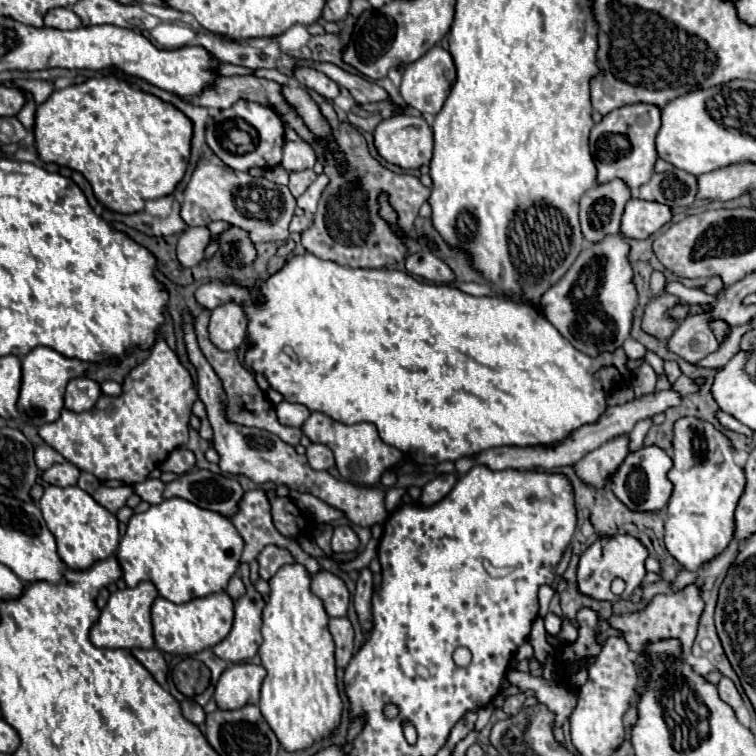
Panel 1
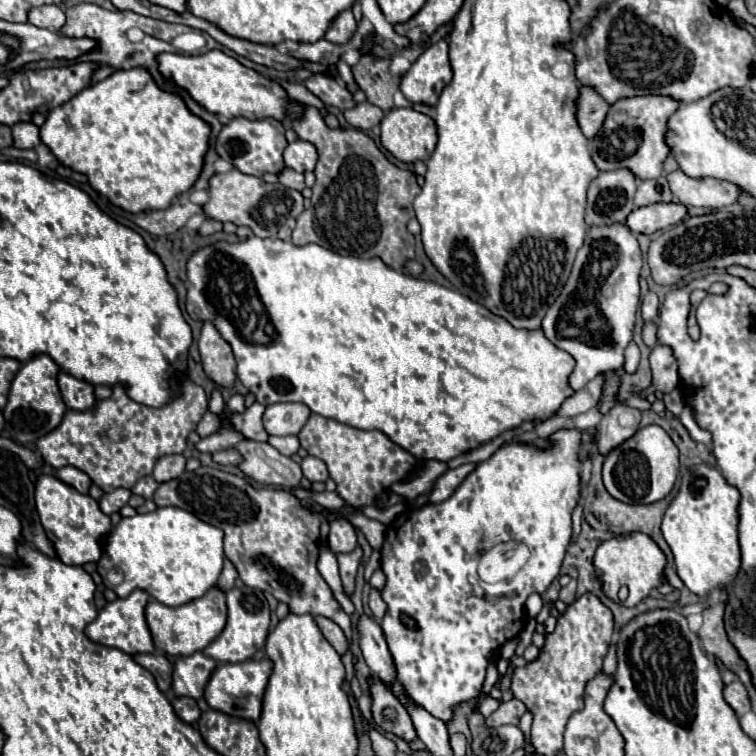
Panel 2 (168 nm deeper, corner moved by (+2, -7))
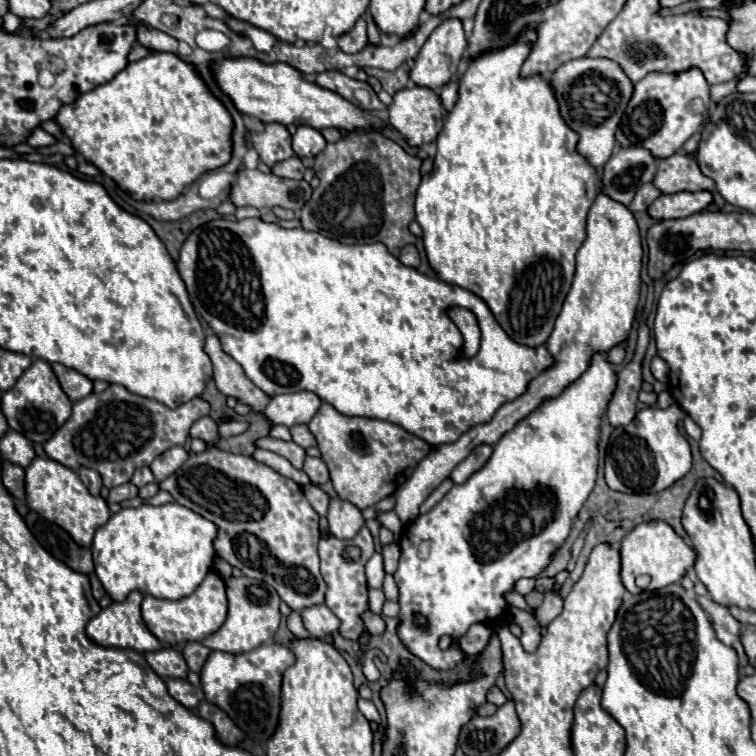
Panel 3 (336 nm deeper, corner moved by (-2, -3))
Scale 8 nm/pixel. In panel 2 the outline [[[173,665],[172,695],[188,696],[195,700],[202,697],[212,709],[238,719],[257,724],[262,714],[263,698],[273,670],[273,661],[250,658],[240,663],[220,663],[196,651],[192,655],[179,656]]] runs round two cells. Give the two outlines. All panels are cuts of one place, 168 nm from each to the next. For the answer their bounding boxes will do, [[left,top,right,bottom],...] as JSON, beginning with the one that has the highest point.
[[172,651,217,700],[203,658,273,724]]

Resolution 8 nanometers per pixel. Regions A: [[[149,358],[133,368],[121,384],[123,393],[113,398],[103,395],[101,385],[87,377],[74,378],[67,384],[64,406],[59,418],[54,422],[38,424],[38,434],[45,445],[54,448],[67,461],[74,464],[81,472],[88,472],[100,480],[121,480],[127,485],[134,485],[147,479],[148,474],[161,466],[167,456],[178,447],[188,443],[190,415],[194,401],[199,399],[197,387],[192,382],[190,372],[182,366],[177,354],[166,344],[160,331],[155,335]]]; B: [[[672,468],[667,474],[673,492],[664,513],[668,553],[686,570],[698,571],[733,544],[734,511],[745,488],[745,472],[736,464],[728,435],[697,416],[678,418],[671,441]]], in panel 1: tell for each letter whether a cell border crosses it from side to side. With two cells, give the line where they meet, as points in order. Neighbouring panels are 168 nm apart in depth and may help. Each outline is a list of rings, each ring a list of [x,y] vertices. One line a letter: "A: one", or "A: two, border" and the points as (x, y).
A: two, border (102, 395), (91, 408), (85, 411), (76, 412), (65, 407), (63, 408)
B: one

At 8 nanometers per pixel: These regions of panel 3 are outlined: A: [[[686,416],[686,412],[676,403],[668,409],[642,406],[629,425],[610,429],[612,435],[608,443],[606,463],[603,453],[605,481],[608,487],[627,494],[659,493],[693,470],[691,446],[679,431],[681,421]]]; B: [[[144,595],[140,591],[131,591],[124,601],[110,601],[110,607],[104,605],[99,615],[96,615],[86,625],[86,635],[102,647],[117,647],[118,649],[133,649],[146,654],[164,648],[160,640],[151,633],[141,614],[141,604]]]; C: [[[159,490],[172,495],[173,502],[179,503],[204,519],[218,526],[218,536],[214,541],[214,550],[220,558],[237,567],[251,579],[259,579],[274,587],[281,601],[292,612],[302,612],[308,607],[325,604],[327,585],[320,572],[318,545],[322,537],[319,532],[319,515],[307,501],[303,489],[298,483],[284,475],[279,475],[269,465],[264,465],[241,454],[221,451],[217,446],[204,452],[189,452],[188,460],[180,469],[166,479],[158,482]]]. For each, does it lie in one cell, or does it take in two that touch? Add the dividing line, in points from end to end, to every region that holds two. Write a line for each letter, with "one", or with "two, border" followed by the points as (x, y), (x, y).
A: one
B: one
C: one

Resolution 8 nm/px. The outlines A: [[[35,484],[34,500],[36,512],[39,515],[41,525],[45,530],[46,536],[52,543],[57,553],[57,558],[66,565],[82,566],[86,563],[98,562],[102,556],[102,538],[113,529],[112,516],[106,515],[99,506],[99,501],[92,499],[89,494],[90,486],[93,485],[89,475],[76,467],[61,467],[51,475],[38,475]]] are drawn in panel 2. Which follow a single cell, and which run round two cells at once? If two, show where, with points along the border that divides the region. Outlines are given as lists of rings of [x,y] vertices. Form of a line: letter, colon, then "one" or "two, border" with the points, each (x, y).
A: two, border (53, 473), (79, 492), (88, 494)

